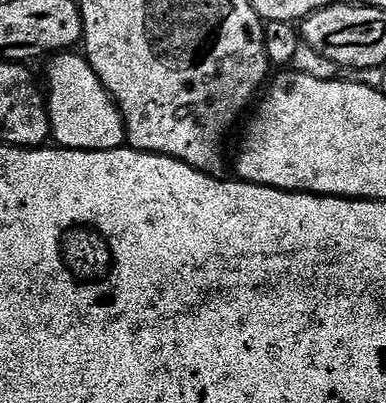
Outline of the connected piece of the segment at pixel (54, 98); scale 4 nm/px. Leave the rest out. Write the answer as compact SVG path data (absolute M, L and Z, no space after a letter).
M58 52L49 59L50 62L50 94L48 90L48 109L50 112L50 133L53 141L63 150L116 150L126 142L126 127L122 124L122 113L118 111L118 103L113 96L106 91L104 84L96 76L94 69L90 67L85 57L78 52Z

